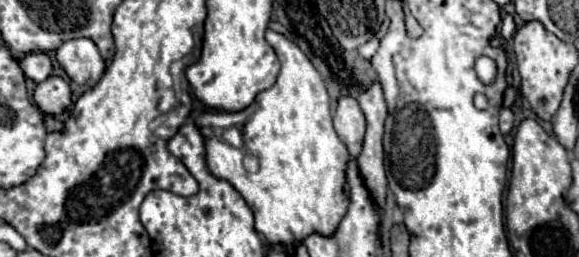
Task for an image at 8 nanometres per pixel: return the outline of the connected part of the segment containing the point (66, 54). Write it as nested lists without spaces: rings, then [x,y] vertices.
[[[76,38],[64,42],[56,50],[56,60],[66,74],[78,84],[96,84],[104,72],[104,60],[96,44],[88,38]]]

